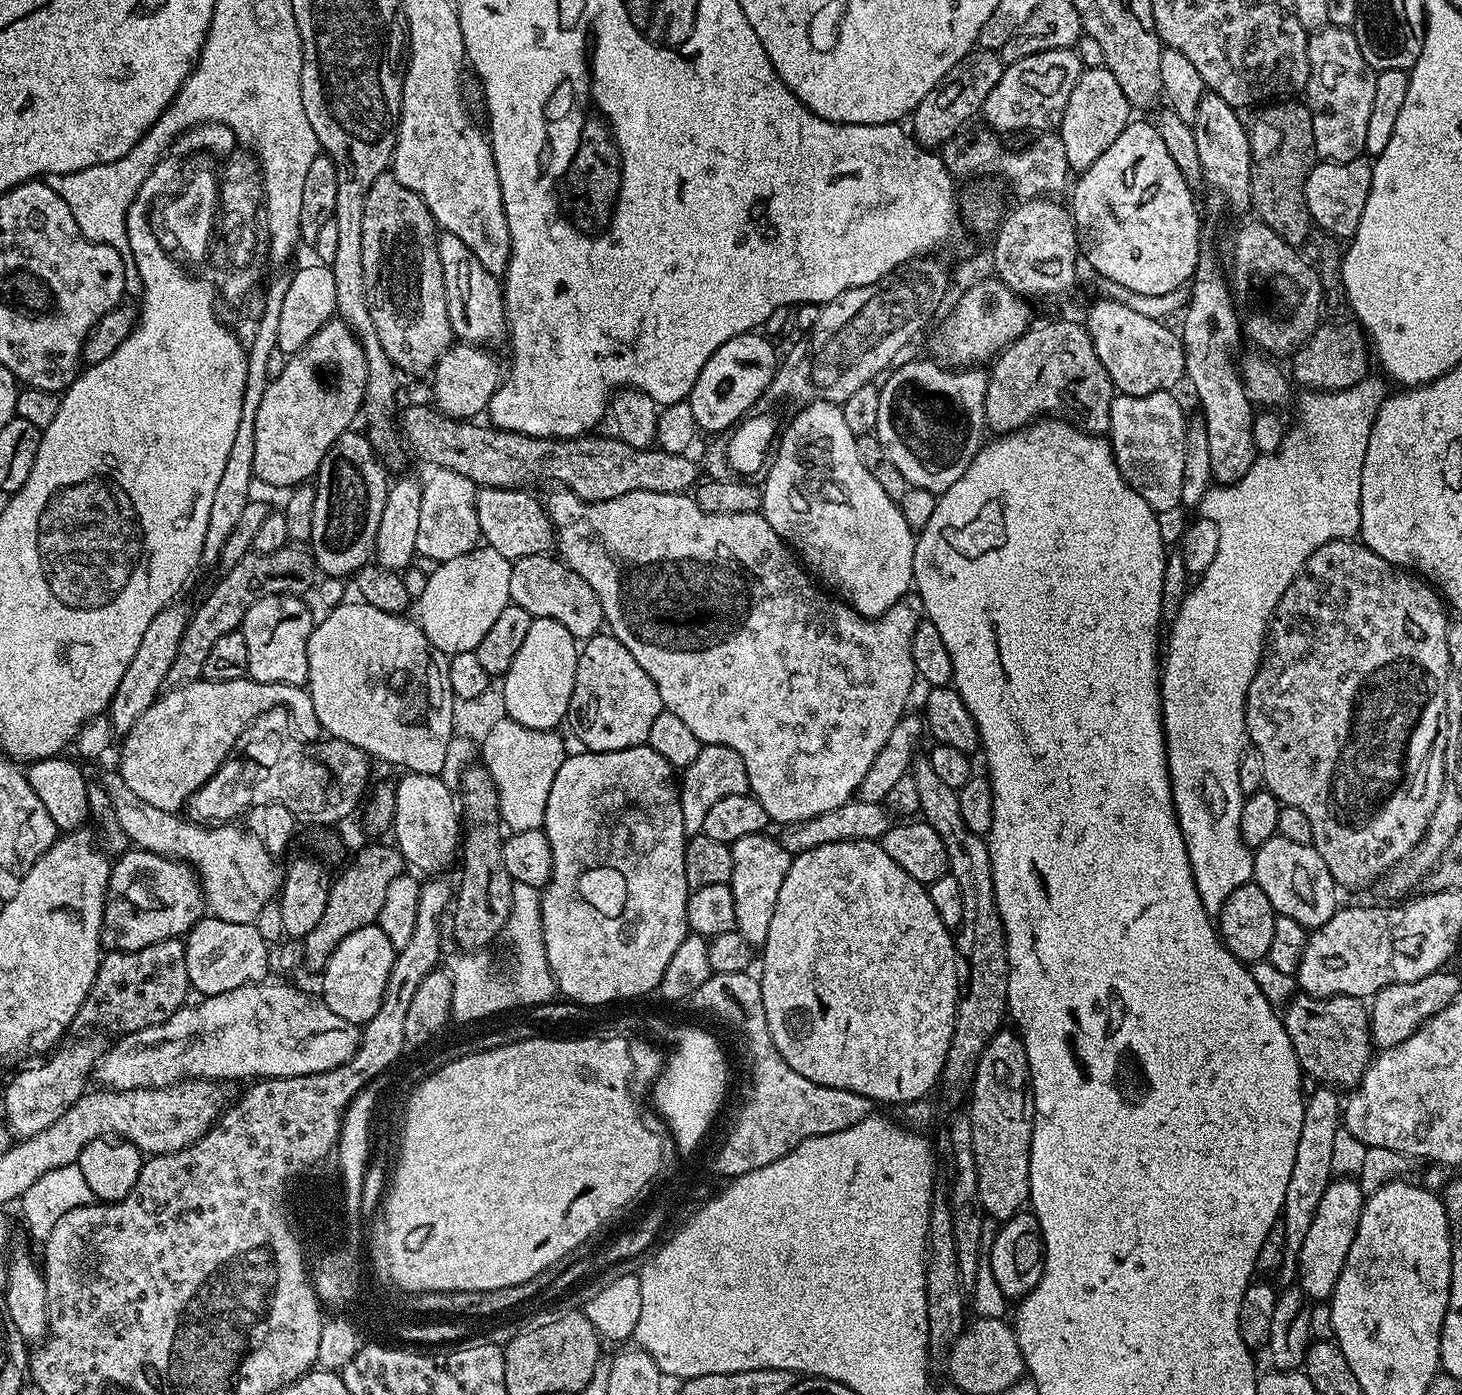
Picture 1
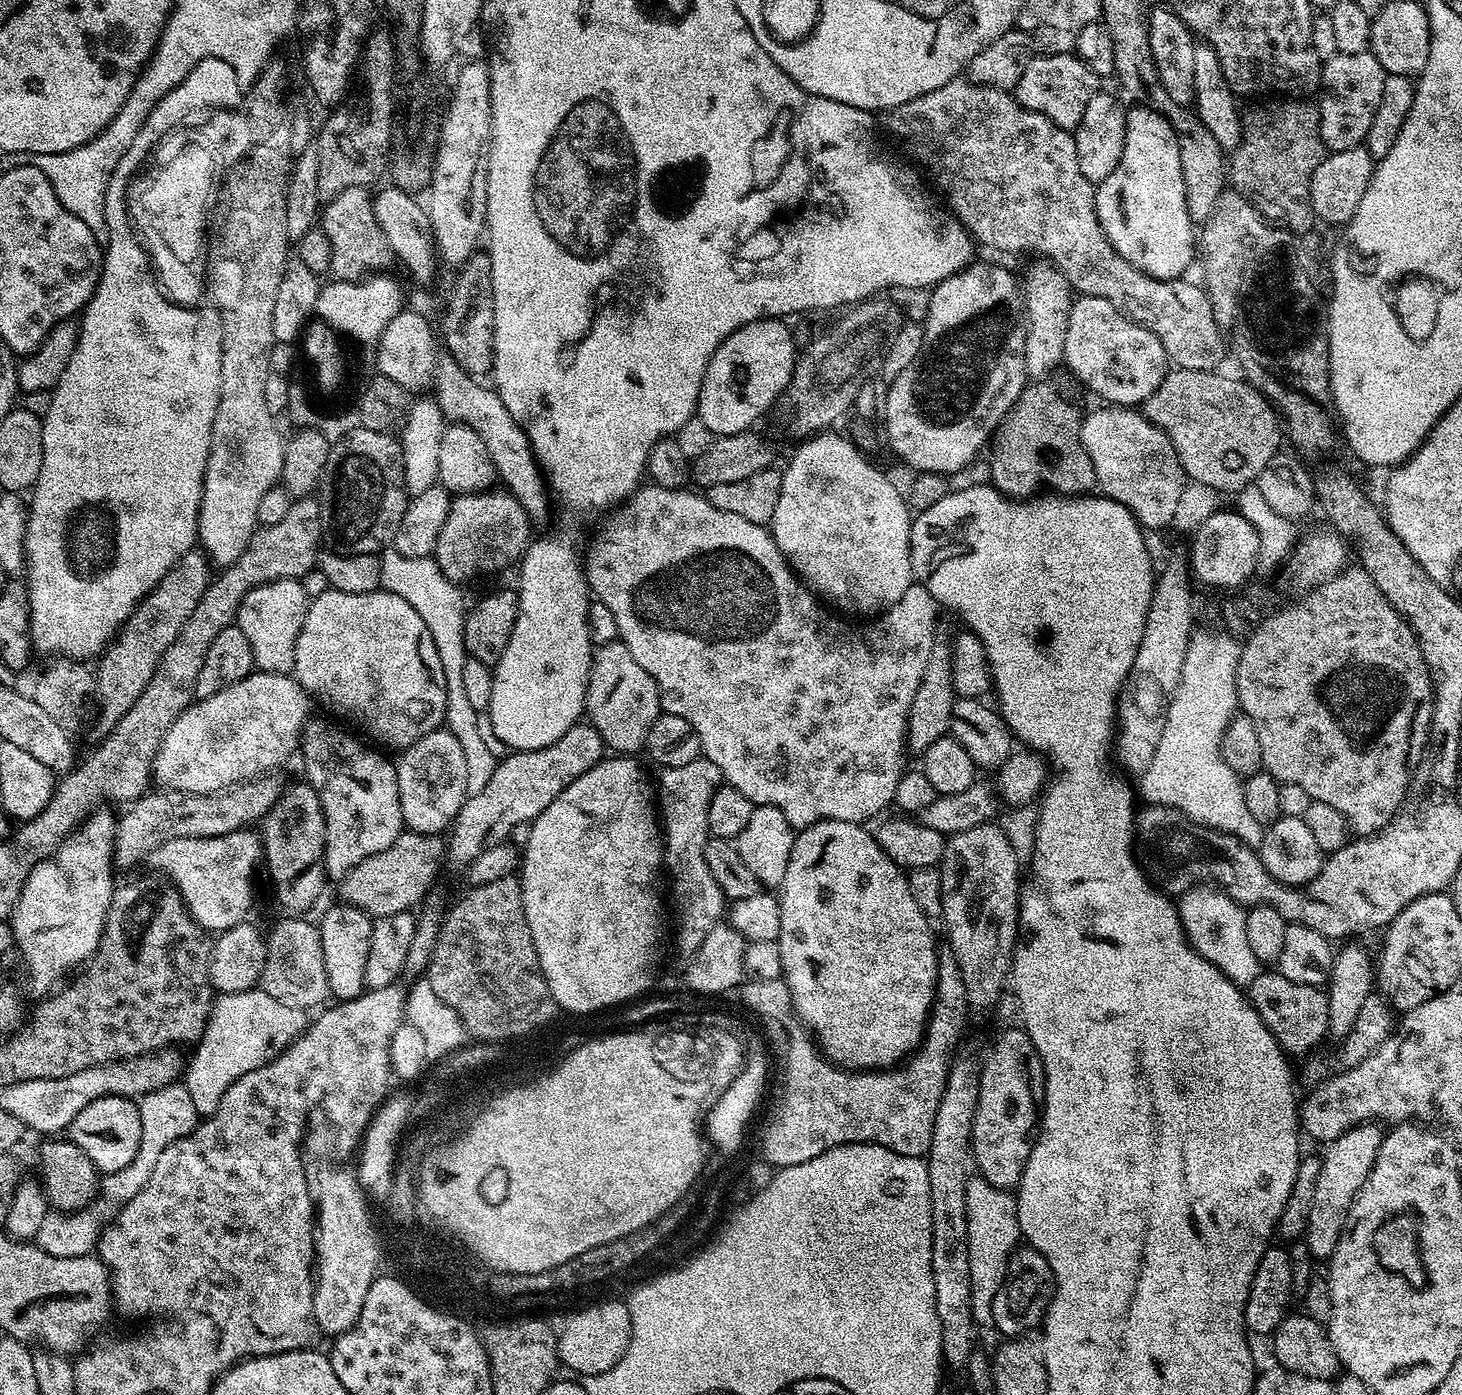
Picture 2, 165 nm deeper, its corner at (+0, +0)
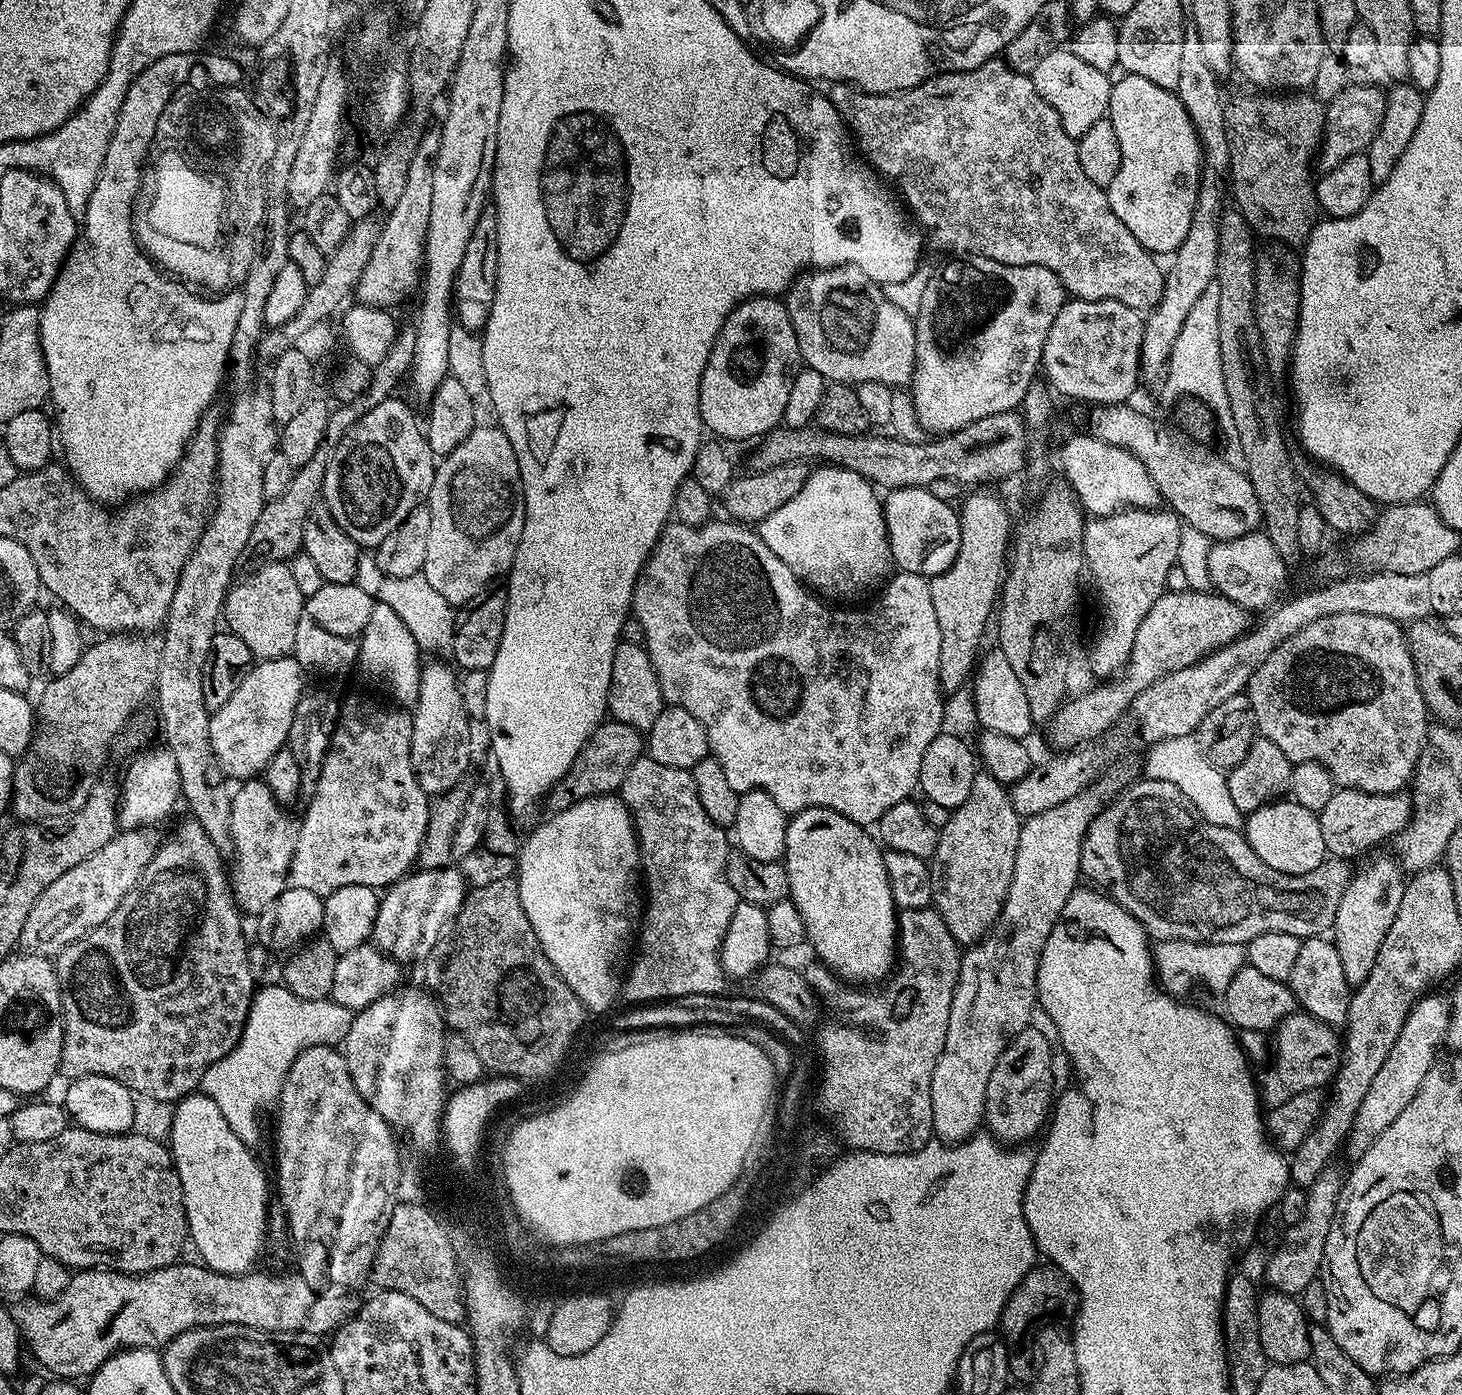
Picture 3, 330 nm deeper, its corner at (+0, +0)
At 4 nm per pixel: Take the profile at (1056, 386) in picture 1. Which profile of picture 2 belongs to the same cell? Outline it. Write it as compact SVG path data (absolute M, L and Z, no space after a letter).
M1032 382L1024 389L1024 393L1020 395L1016 404L1012 407L1012 411L1004 415L1004 421L1000 423L999 428L994 433L994 439L990 444L990 452L992 448L992 477L990 483L992 487L997 488L1003 496L1009 498L1028 498L1033 494L1039 493L1041 490L1051 490L1056 494L1066 496L1078 496L1088 494L1097 487L1096 475L1094 474L1094 466L1090 462L1090 454L1086 454L1086 446L1082 446L1082 438L1080 437L1080 421L1082 412L1079 412L1070 401L1064 400L1064 396L1056 388L1051 388L1048 382Z

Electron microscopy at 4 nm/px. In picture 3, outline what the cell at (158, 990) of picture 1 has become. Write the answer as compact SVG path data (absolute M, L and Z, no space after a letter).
M187 818L180 824L180 829L157 847L156 855L146 866L142 878L122 898L118 910L102 922L93 932L87 932L81 940L66 946L55 957L54 963L60 991L64 993L64 1041L62 1042L62 1058L60 1072L68 1078L77 1076L105 1076L122 1082L137 1097L148 1097L163 1102L179 1102L186 1096L193 1095L200 1088L200 1080L206 1074L208 1067L213 1066L219 1059L225 1058L242 1038L246 1026L248 1011L251 1008L254 993L254 981L248 965L249 941L244 941L244 924L242 913L236 907L236 901L230 889L230 878L226 873L226 864L220 861L221 849L208 837L206 830L199 820Z

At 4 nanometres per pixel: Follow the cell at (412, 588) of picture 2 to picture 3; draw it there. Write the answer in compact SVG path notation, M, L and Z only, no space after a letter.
M364 554L358 562L358 574L354 583L366 594L390 606L409 628L421 650L447 653L451 649L457 609L450 602L446 602L446 598L442 598L442 594L438 594L438 590L434 590L430 582L426 582L423 574L406 578L388 576L376 565L375 555Z

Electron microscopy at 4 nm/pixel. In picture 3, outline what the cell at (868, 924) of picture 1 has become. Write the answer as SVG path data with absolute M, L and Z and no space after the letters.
M807 808L806 810L795 813L795 815L789 819L788 829L786 830L786 846L784 847L784 854L782 857L784 869L788 871L788 877L790 878L790 890L788 894L792 901L792 905L798 910L798 914L802 914L804 934L807 943L809 945L812 943L812 948L816 951L815 959L819 961L819 963L825 964L831 972L835 972L841 980L851 982L856 986L872 986L868 984L876 984L879 980L880 983L887 981L898 960L898 909L892 897L890 882L886 874L884 852L882 851L881 845L874 839L874 836L874 841L872 841L872 836L868 832L871 831L869 831L865 825L850 822L850 818L846 818L834 810Z

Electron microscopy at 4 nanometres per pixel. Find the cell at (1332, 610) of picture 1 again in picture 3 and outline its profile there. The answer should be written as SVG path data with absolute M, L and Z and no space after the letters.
M1330 614L1326 618L1318 618L1318 622L1310 622L1298 634L1286 638L1282 646L1278 646L1262 663L1256 667L1254 674L1248 679L1246 694L1250 698L1250 706L1254 710L1257 733L1263 739L1274 742L1282 754L1292 764L1302 762L1318 762L1325 768L1332 780L1340 788L1353 788L1370 794L1390 794L1403 792L1409 787L1416 771L1416 763L1428 742L1430 731L1430 713L1422 698L1422 690L1418 686L1418 674L1414 670L1414 658L1408 649L1408 637L1405 629L1397 621L1390 618L1378 618L1378 614Z

